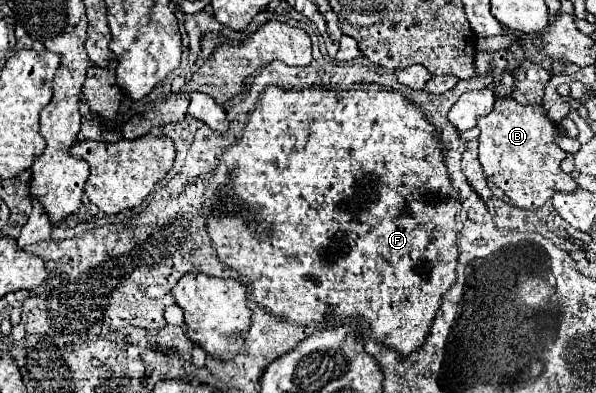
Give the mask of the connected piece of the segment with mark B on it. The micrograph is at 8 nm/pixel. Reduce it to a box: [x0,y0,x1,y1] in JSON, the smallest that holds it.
[477,97,579,209]

